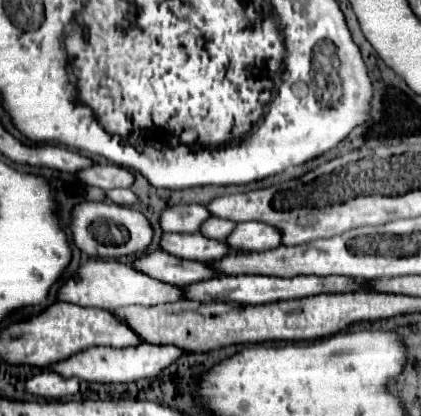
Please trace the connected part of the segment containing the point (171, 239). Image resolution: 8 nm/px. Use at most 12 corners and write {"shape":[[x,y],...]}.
{"shape":[[201,234],[161,236],[161,250],[185,260],[219,260],[221,240]]}

